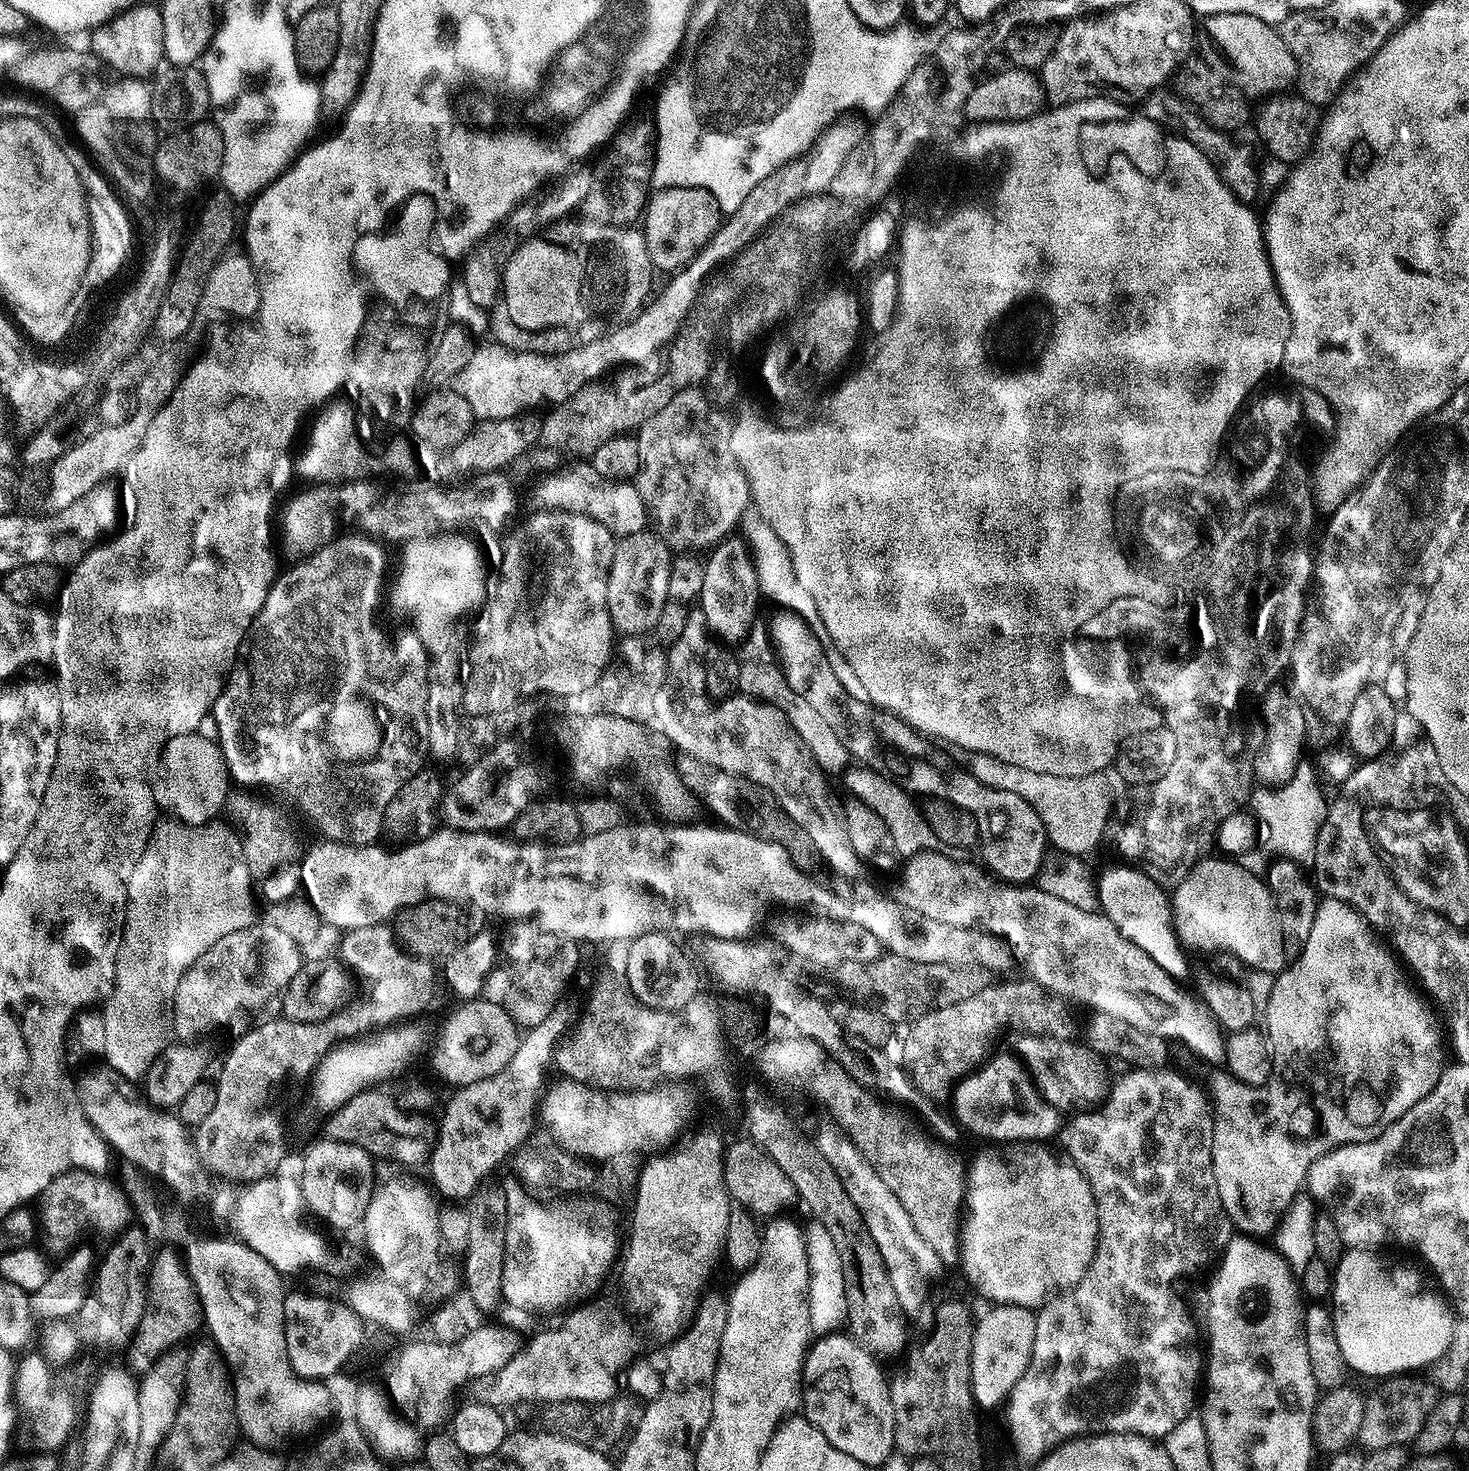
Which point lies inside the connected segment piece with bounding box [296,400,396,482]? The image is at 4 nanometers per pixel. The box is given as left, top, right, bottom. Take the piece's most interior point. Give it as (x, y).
(333, 451)

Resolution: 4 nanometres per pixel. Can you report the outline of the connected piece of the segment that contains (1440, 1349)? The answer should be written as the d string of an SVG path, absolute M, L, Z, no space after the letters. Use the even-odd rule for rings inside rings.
M1348 1250L1348 1253L1340 1260L1340 1265L1334 1268L1334 1275L1330 1280L1330 1297L1332 1296L1332 1304L1330 1303L1330 1332L1336 1340L1336 1350L1339 1353L1341 1361L1350 1369L1361 1372L1364 1376L1384 1376L1380 1378L1396 1378L1401 1374L1416 1374L1419 1368L1435 1365L1444 1357L1450 1343L1450 1331L1444 1325L1444 1319L1447 1318L1450 1308L1447 1303L1439 1295L1435 1296L1430 1289L1424 1285L1424 1280L1412 1268L1387 1268L1382 1261L1379 1260L1377 1253L1372 1250Z

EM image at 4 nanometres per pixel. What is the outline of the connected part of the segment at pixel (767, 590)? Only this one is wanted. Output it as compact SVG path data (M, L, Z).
M748 510L740 520L738 528L742 533L742 538L748 544L748 549L752 551L752 564L756 568L761 597L765 601L774 600L778 603L776 605L801 616L813 634L819 638L831 669L839 674L850 673L850 664L846 662L846 658L842 658L842 650L838 650L838 646L834 646L834 642L830 638L830 630L826 630L826 622L822 622L822 614L818 614L818 606L814 602L814 598L810 598L810 594L806 594L806 589L802 587L802 582L798 582L798 578L794 574L794 566L790 562L790 554L786 550L782 538L778 538L778 534L774 534L774 526L770 526L770 522L766 522L766 518L762 518L759 512Z

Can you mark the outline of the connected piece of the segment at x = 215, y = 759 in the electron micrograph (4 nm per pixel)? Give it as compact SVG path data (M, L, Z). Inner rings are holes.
M199 733L179 735L169 742L162 753L162 786L154 790L157 805L170 808L182 824L196 827L213 821L220 808L225 807L228 798L226 761L219 745L210 739L202 738Z

